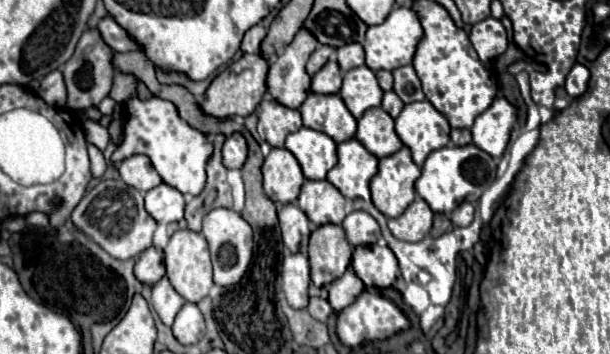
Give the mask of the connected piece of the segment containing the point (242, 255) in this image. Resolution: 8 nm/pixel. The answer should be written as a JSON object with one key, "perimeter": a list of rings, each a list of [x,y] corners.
{"perimeter":[[[217,209],[209,211],[203,219],[203,235],[211,247],[211,263],[213,263],[213,281],[219,287],[231,287],[241,281],[245,275],[251,255],[253,255],[253,229],[251,225],[233,209]]]}

